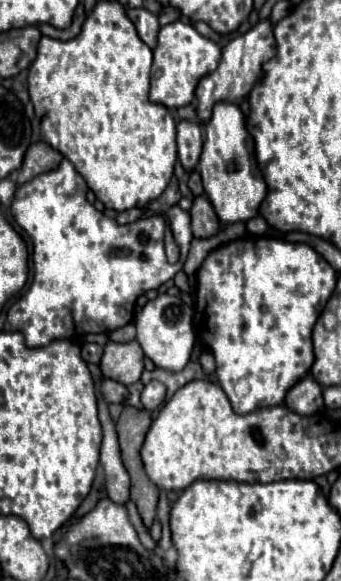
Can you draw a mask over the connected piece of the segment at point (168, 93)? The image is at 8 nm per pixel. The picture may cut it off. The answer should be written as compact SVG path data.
M174 21L164 25L158 33L158 45L154 49L150 101L162 103L168 109L186 107L194 99L198 81L218 67L220 53L222 53L222 47L216 41L202 37L190 23Z

